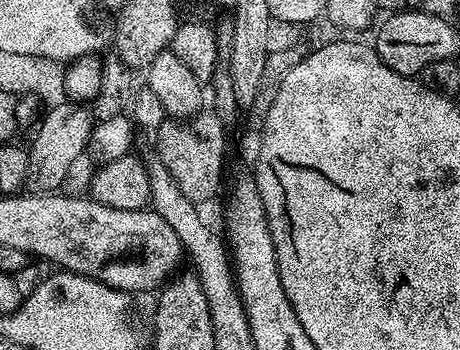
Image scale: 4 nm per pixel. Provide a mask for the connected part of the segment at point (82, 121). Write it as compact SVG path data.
M66 100L58 106L50 106L45 110L45 119L37 130L37 139L29 151L28 181L34 182L36 189L41 192L57 192L69 178L73 165L80 160L81 154L86 153L89 137L95 121L92 113L84 105Z

